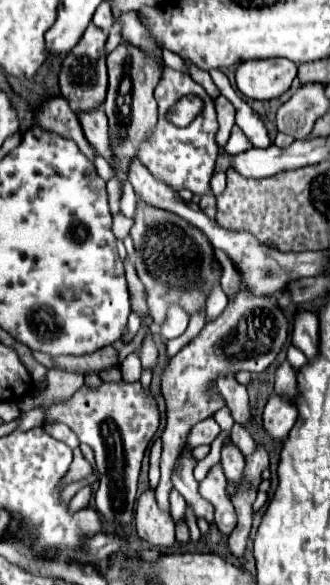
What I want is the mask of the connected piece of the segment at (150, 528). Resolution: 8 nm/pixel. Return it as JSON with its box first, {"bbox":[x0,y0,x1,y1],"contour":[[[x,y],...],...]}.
{"bbox":[135,490,175,552],"contour":[[[147,490],[139,496],[135,510],[135,526],[141,540],[153,544],[161,552],[173,550],[175,524],[171,520],[171,514],[159,510],[153,490]]]}

